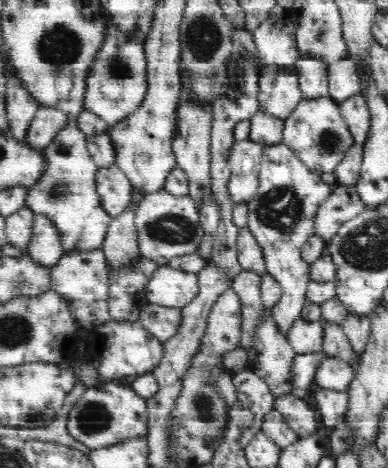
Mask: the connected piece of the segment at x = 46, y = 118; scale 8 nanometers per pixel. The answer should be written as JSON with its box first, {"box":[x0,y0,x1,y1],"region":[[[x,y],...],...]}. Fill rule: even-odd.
{"box":[25,105,70,150],"region":[[[39,105],[25,137],[28,145],[37,150],[47,147],[70,118],[68,114],[57,108]]]}

